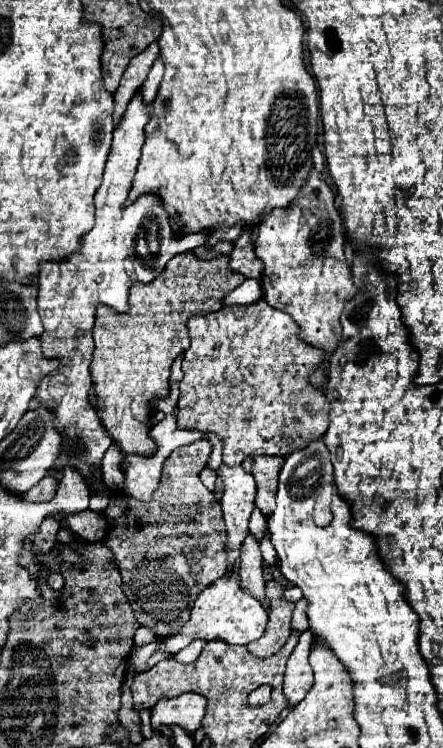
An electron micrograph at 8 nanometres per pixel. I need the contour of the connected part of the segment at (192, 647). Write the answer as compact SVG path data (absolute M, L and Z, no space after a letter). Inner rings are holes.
M196 640L196 642L188 644L184 650L180 650L180 652L176 652L176 654L172 654L170 658L172 658L172 660L178 660L178 662L184 664L195 662L196 658L198 658L198 654L200 654L200 644L204 644L204 640Z

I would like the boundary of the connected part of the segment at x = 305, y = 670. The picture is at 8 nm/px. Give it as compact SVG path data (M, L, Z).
M304 630L300 636L298 646L288 658L286 664L286 674L284 674L284 694L290 702L290 706L296 706L312 686L312 668L308 664L308 654L312 646L312 632Z

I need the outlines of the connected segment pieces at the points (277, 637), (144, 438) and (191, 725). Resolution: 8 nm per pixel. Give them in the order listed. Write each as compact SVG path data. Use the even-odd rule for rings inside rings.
M278 580L266 582L266 598L268 598L268 624L264 634L248 644L248 652L258 658L268 658L276 654L290 636L290 618L294 610L294 602L284 600L284 586Z
M182 252L182 254L176 254L172 260L168 260L164 272L160 276L156 276L152 282L144 284L144 282L134 282L130 286L130 292L128 292L128 304L130 304L130 312L126 314L120 314L116 312L114 308L106 306L106 304L100 304L96 308L96 324L92 328L92 334L94 334L94 342L96 342L96 350L94 350L94 358L92 358L92 364L90 364L90 372L92 372L92 382L94 382L94 390L96 390L96 396L98 396L98 408L100 408L100 420L102 424L106 426L108 434L122 446L122 452L124 454L148 454L148 420L150 420L150 404L148 400L152 400L152 396L164 396L164 384L168 384L168 376L170 376L170 366L172 362L176 360L178 354L182 354L188 346L190 346L190 338L188 338L188 328L186 328L186 322L188 318L196 316L196 314L208 314L208 312L216 312L222 308L222 298L232 292L236 286L240 286L244 282L244 274L240 272L234 272L230 268L230 256L216 256L212 260L202 260L198 258L194 252Z
M186 692L176 698L160 698L150 714L152 714L152 728L160 730L162 724L178 724L186 732L196 732L200 728L200 722L206 714L208 698L196 692Z

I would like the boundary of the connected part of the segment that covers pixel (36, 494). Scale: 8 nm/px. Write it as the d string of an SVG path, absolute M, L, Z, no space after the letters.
M44 476L38 484L36 484L36 488L32 488L30 492L26 492L26 494L22 494L26 500L36 500L36 502L44 502L44 500L52 500L54 498L54 494L56 494L56 490L58 490L58 482L56 482L56 478L54 476Z

